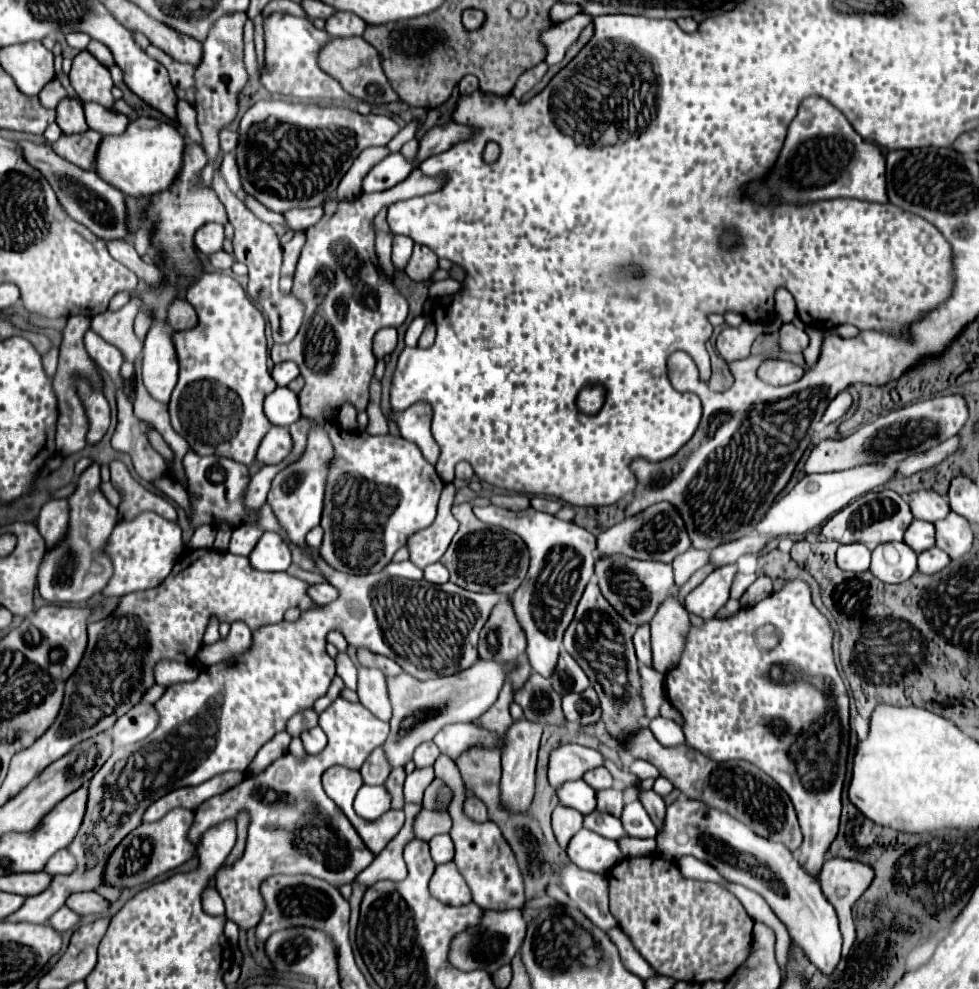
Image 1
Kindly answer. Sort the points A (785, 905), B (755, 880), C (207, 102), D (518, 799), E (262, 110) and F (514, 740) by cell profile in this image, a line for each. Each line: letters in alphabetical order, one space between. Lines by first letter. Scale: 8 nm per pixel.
A B
C
D F
E

